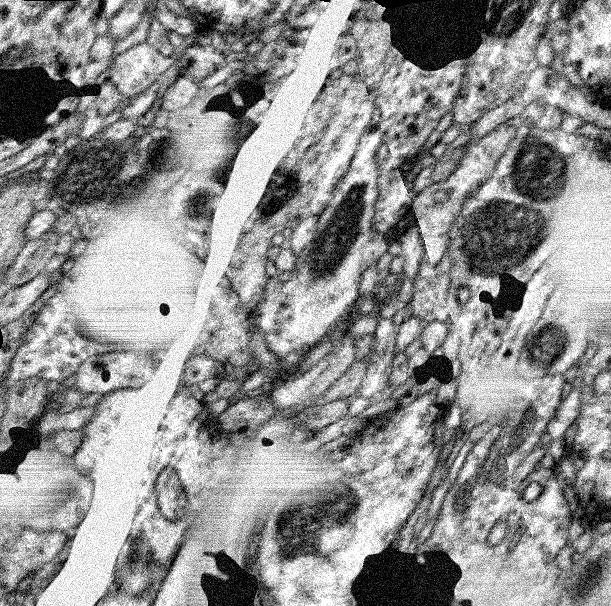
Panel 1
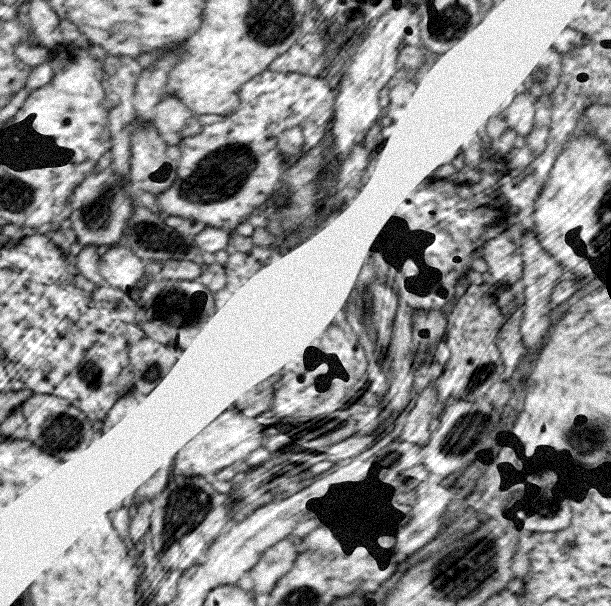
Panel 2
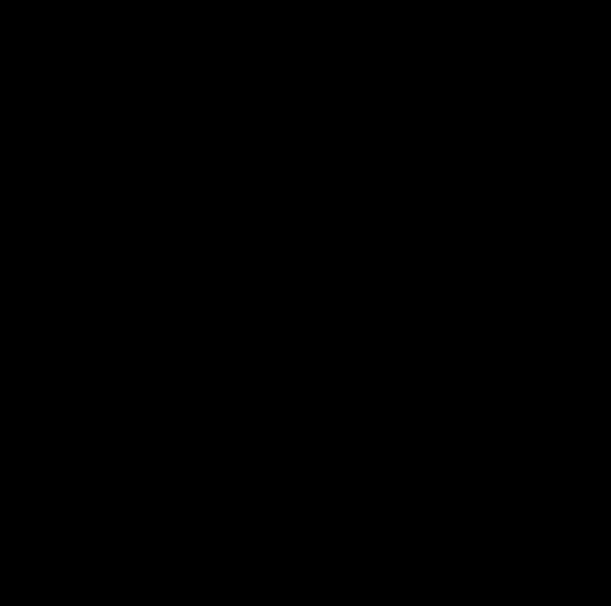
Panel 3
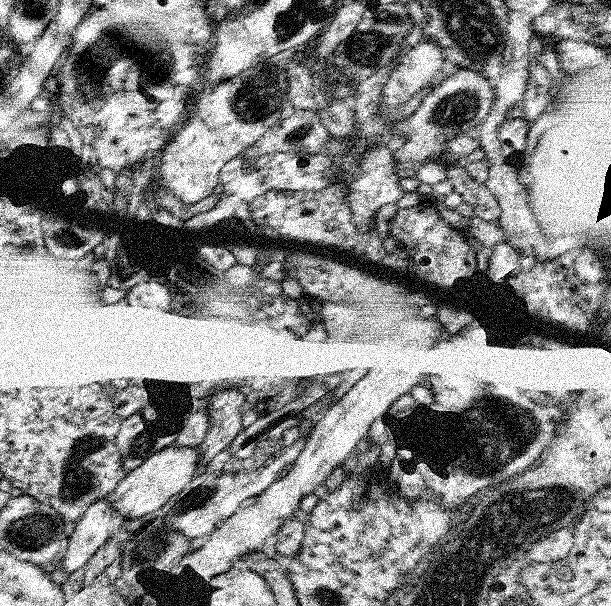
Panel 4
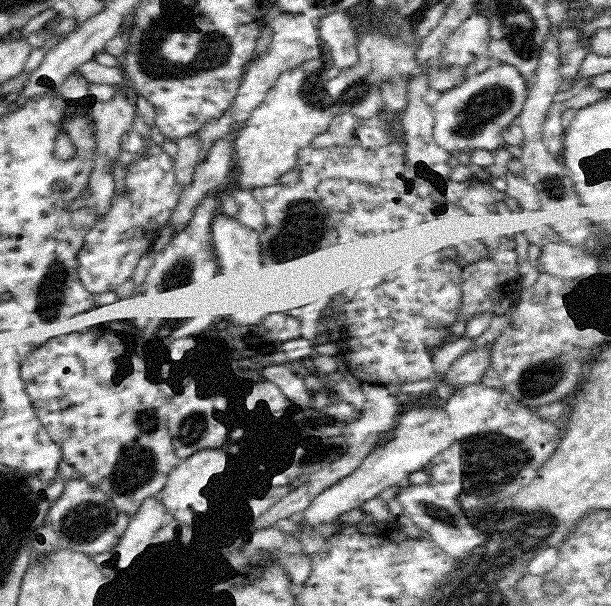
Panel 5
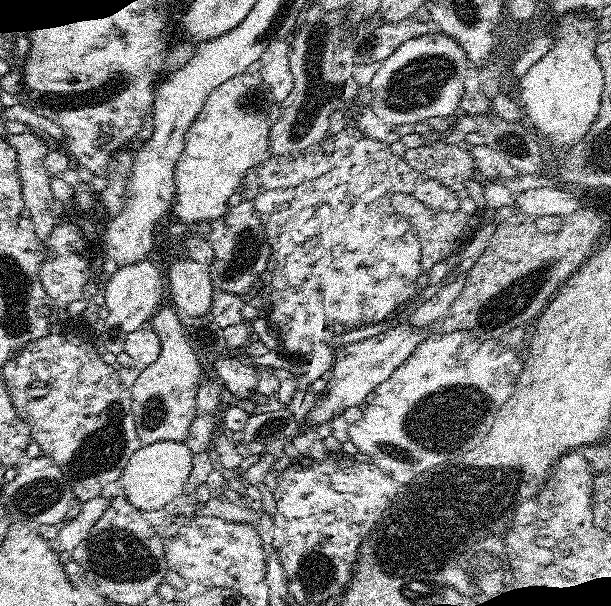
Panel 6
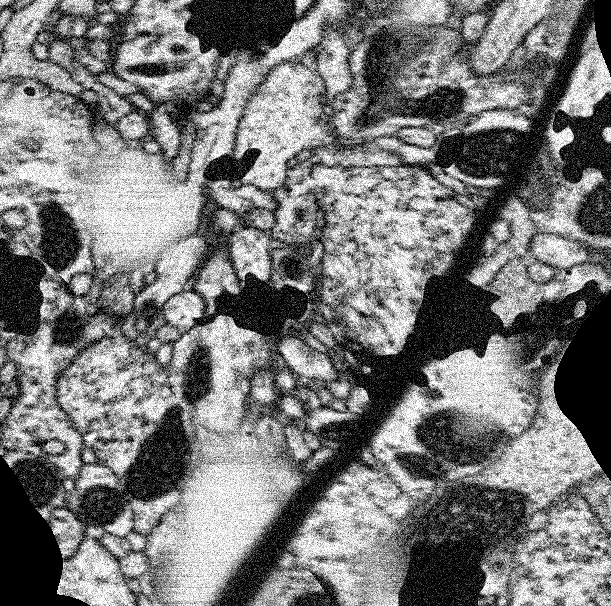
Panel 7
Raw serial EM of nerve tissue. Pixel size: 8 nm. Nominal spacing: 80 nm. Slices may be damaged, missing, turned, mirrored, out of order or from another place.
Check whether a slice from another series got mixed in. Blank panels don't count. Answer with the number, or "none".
1

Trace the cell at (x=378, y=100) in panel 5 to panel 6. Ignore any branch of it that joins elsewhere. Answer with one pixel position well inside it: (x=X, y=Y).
(x=323, y=77)

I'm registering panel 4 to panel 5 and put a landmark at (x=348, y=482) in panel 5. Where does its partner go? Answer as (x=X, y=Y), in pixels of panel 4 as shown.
(x=345, y=411)

